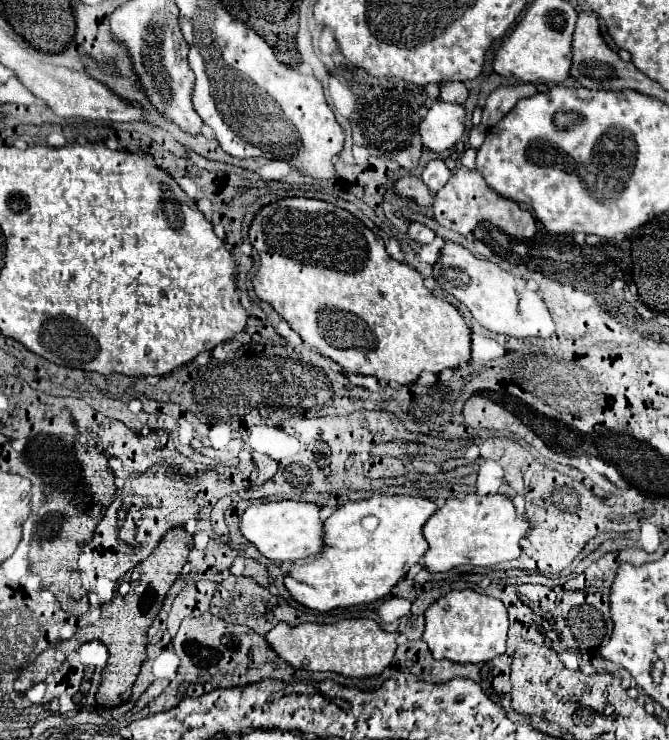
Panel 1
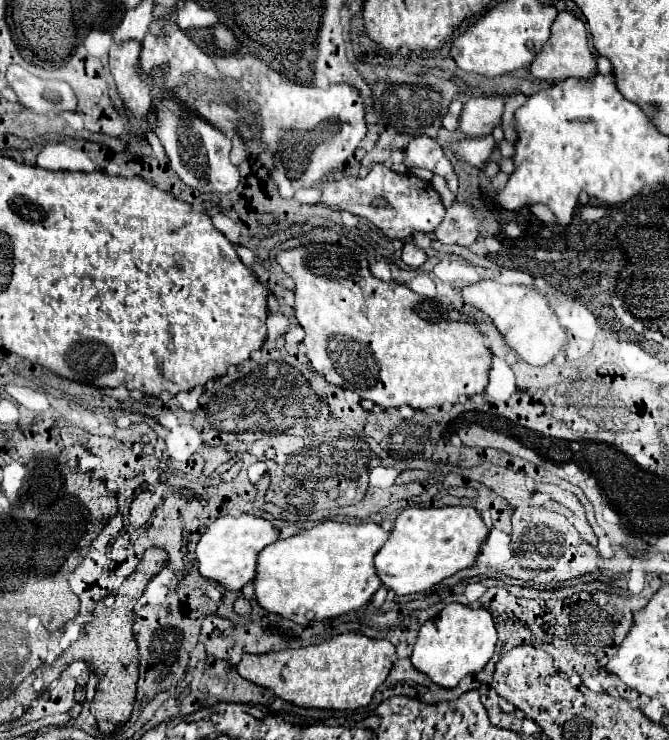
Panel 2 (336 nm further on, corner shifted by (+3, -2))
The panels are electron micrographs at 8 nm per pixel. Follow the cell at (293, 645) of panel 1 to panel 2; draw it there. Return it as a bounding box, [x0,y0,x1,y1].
[237,632,395,710]

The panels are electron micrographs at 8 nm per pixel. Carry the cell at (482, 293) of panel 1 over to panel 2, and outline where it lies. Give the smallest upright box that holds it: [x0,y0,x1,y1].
[461,280,567,366]

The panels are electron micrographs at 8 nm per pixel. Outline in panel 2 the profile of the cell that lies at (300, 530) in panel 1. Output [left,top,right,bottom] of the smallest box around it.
[195,514,279,590]

